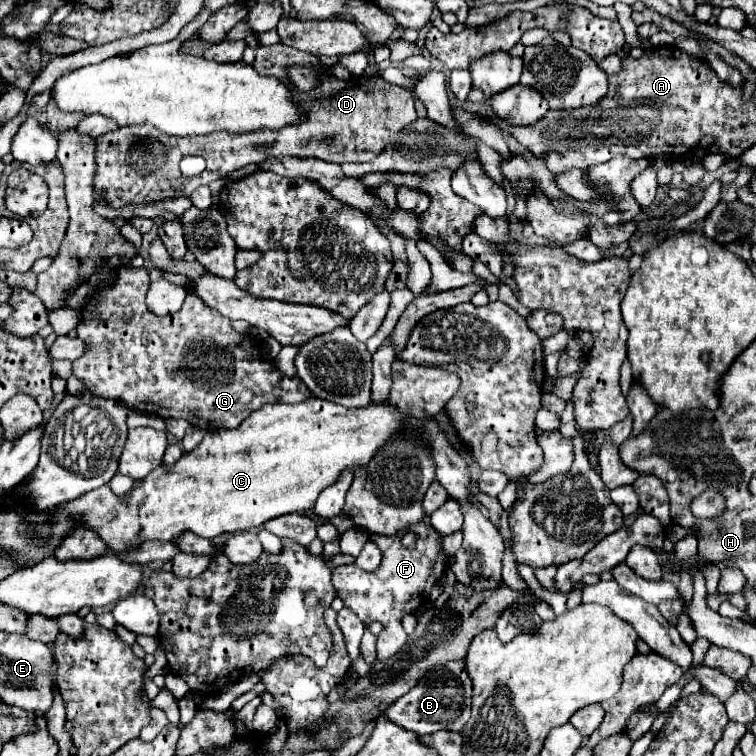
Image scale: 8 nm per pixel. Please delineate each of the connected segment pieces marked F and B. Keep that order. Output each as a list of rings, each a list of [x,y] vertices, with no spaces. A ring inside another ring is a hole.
[[[418,522],[414,526],[408,526],[406,530],[402,530],[400,534],[394,534],[392,538],[372,536],[372,540],[382,550],[382,564],[376,572],[364,572],[358,566],[340,566],[332,570],[332,584],[336,586],[344,606],[350,608],[364,624],[380,622],[384,626],[376,646],[378,660],[390,658],[392,654],[396,654],[396,650],[404,646],[408,636],[400,626],[402,618],[416,612],[422,604],[430,600],[428,592],[448,570],[448,556],[444,556],[442,552],[442,536],[432,526]],[[406,530],[418,536],[412,546],[402,546],[400,542]]]
[[[452,660],[446,664],[436,664],[432,670],[428,670],[426,676],[422,676],[416,686],[400,696],[384,714],[398,726],[412,730],[420,736],[434,734],[438,730],[450,730],[450,732],[462,732],[466,722],[470,720],[470,708],[472,708],[472,680],[466,670],[464,660]]]

